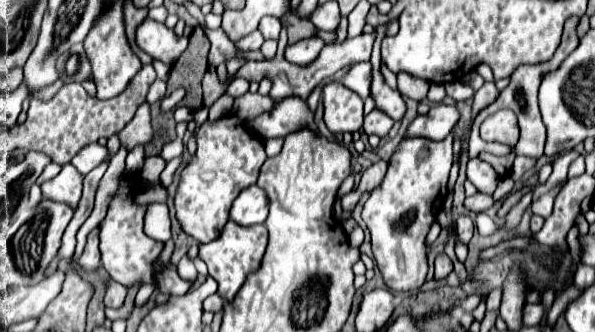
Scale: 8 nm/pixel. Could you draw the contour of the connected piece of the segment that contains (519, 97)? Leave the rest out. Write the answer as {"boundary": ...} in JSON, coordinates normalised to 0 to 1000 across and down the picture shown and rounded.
{"boundary":[[[961,51],[961,57],[948,75],[945,130],[941,130],[941,142],[934,148],[931,172],[928,172],[924,184],[918,184],[918,190],[904,190],[904,196],[874,196],[874,202],[861,220],[861,244],[857,244],[857,256],[854,256],[847,274],[840,274],[840,292],[837,292],[824,322],[817,322],[813,334],[807,334],[807,346],[803,346],[800,364],[797,364],[793,407],[790,407],[790,443],[787,443],[787,473],[790,473],[790,479],[793,479],[793,473],[803,473],[803,467],[813,461],[813,455],[830,461],[830,467],[850,467],[850,461],[857,455],[854,443],[840,443],[840,431],[817,431],[817,425],[810,425],[810,419],[807,419],[807,401],[803,401],[807,370],[810,370],[820,346],[834,340],[837,328],[861,328],[861,334],[871,346],[871,370],[874,370],[874,425],[871,425],[871,437],[867,437],[867,467],[884,467],[884,473],[897,473],[897,479],[908,479],[908,473],[914,467],[918,383],[914,383],[914,370],[911,370],[908,328],[904,328],[904,262],[908,262],[908,250],[911,250],[911,232],[914,232],[918,220],[938,208],[941,190],[945,190],[945,184],[948,184],[948,178],[968,148],[968,136],[971,136],[971,105],[968,105],[968,51]]]}

